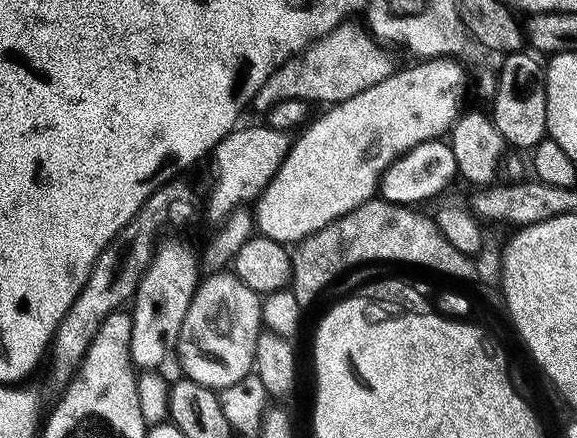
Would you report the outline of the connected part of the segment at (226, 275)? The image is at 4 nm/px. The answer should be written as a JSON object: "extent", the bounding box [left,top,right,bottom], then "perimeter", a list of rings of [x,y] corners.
{"extent":[176,272,264,392],"perimeter":[[[221,272],[203,277],[198,287],[194,289],[190,307],[178,333],[176,354],[178,350],[178,358],[182,361],[181,373],[196,384],[204,384],[215,392],[236,384],[252,373],[255,369],[257,338],[264,330],[262,304],[263,299],[260,295],[252,288],[248,288],[248,284],[240,281],[233,272]]]}

